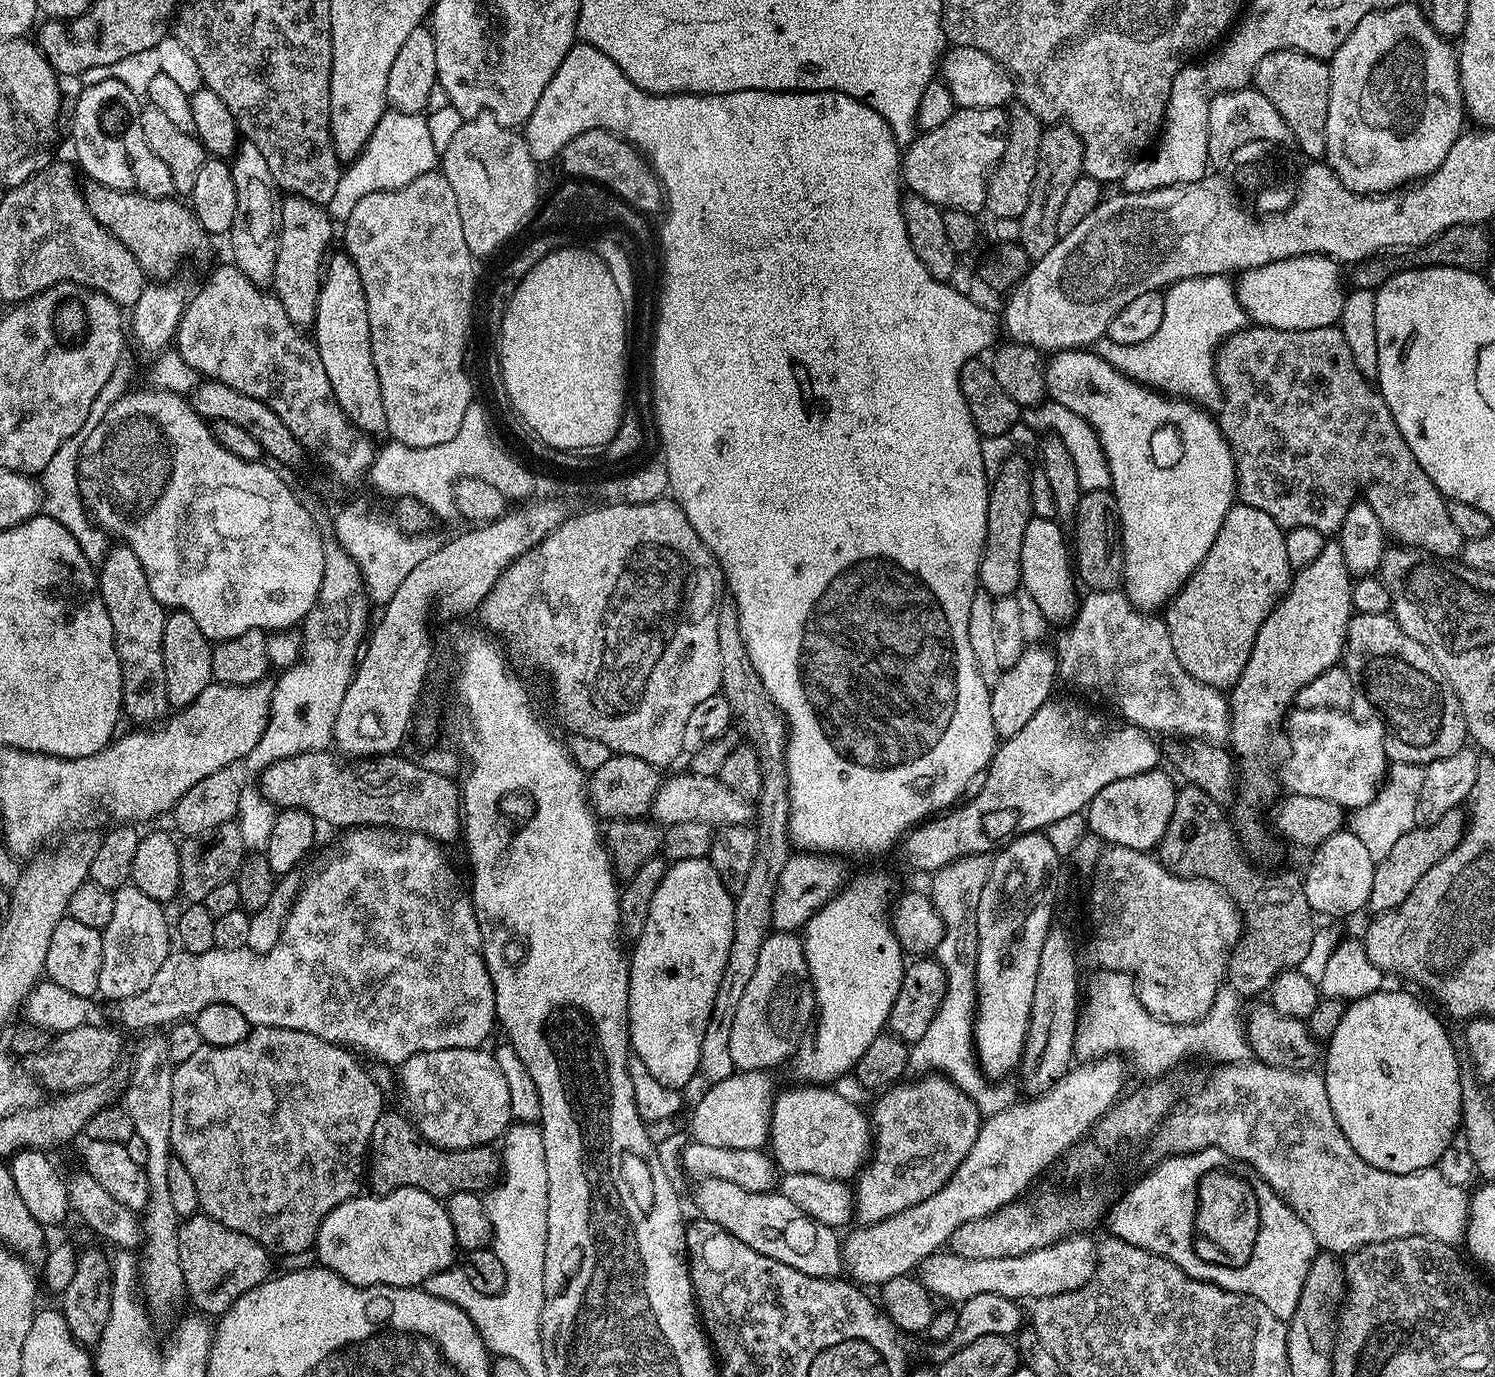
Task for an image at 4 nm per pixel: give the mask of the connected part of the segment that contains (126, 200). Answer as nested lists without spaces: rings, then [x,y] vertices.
[[[88,180],[82,188],[86,206],[93,218],[102,225],[138,262],[145,277],[164,282],[187,256],[192,256],[206,241],[204,227],[196,221],[187,203],[179,204],[176,198],[143,196],[137,192],[123,192]]]

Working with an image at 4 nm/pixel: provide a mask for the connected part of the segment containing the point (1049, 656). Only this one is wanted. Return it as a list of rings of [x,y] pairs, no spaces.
[[[1048,646],[1025,647],[1022,658],[1014,662],[1014,666],[1001,671],[998,682],[992,689],[990,698],[990,718],[994,718],[994,730],[1001,741],[1014,738],[1034,713],[1042,710],[1042,706],[1053,699],[1052,687],[1058,684],[1058,656]]]

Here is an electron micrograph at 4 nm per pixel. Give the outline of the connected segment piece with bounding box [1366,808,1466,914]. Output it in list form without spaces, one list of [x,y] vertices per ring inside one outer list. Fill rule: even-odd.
[[[1455,808],[1449,810],[1444,817],[1438,818],[1438,822],[1425,828],[1415,826],[1408,833],[1403,834],[1402,838],[1399,838],[1398,842],[1391,847],[1390,854],[1375,861],[1374,882],[1371,885],[1367,911],[1372,911],[1372,914],[1389,912],[1402,902],[1406,902],[1410,890],[1414,890],[1414,886],[1418,886],[1422,874],[1426,874],[1426,870],[1430,870],[1430,866],[1438,866],[1438,862],[1442,862],[1442,858],[1446,858],[1446,854],[1450,854],[1454,850],[1454,846],[1458,846],[1465,831],[1465,813],[1460,808]]]

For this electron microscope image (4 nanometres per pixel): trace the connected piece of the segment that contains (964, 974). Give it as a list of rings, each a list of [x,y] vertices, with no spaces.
[[[977,854],[963,856],[950,862],[931,877],[932,904],[944,923],[944,937],[934,953],[948,979],[948,989],[940,1012],[930,1022],[924,1039],[911,1045],[908,1066],[916,1074],[942,1074],[955,1082],[973,1100],[981,1113],[991,1114],[1007,1108],[1010,1100],[996,1082],[989,1082],[978,1067],[976,1049],[972,1038],[972,1026],[976,1015],[976,959],[978,958],[978,898],[982,898],[982,886],[990,878],[992,856]]]

